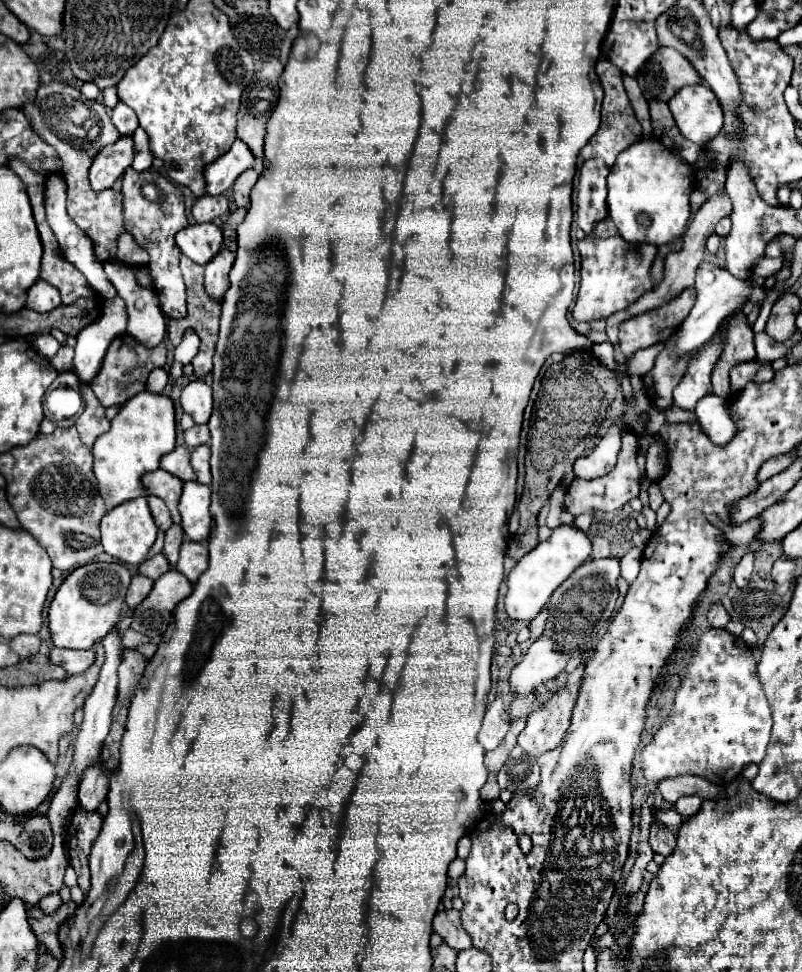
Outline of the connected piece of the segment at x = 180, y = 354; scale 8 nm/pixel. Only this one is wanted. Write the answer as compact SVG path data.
M187 329L185 335L183 335L181 345L175 349L173 359L179 361L179 363L183 363L183 365L187 365L197 355L197 349L199 349L199 337L193 333L193 329Z

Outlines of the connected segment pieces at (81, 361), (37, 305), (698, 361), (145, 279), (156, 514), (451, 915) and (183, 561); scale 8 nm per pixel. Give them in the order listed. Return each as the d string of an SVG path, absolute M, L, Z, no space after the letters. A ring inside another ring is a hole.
M115 297L113 301L101 303L101 315L93 325L87 325L77 335L75 345L75 373L81 379L81 383L89 383L105 357L105 351L109 343L125 333L127 327L127 313L125 313L125 301L121 297Z
M39 279L29 287L27 303L25 303L27 309L33 309L37 313L45 313L45 311L55 309L57 305L61 305L61 297L53 285Z
M715 337L711 345L703 347L699 355L691 359L683 381L673 391L673 399L679 409L695 411L699 399L703 399L711 391L709 375L713 371L719 353L721 353L721 345L719 345L719 337Z
M141 265L141 267L133 267L133 273L135 273L137 283L139 283L141 287L151 287L151 285L153 285L151 275L149 275L149 267L145 267L145 265Z
M149 495L147 501L149 501L149 509L151 509L151 513L153 513L153 519L155 519L157 527L159 527L161 531L165 531L165 529L171 525L169 509L167 509L167 507L163 505L163 501L161 501L159 497L155 497L155 495Z
M455 909L437 912L432 922L432 930L443 937L447 945L451 945L455 951L463 951L473 947L473 941L469 933L461 925L460 912Z
M183 541L177 571L181 571L191 583L195 583L205 569L207 569L207 545L195 541Z

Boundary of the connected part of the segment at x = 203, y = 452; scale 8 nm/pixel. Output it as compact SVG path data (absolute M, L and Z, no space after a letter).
M199 445L193 449L191 453L191 465L195 469L195 475L197 475L197 481L199 483L205 483L205 485L211 485L211 471L209 471L209 445Z

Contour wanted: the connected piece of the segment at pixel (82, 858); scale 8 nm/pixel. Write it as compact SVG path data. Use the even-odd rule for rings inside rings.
M77 807L69 825L69 859L83 893L89 891L89 853L99 835L103 817L97 811Z

